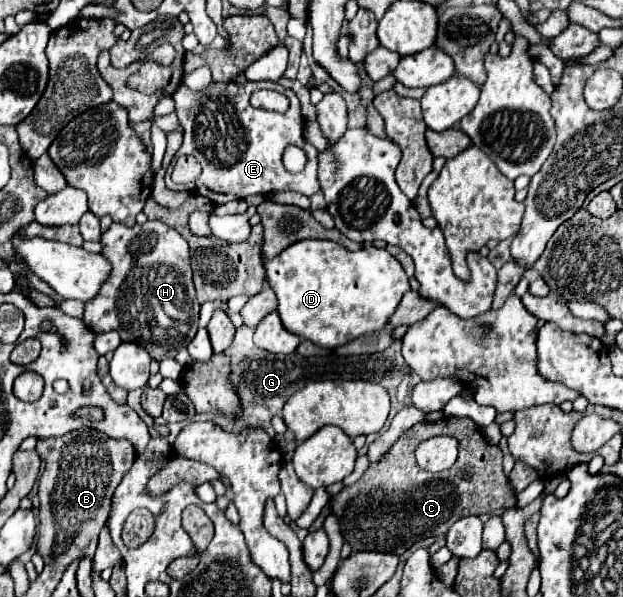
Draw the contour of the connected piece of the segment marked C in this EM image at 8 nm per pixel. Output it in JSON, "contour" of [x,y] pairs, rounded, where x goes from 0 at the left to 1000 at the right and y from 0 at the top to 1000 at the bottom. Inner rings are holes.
{"contour":[[[713,700],[700,710],[671,707],[668,714],[652,720],[639,734],[639,740],[626,750],[620,767],[613,767],[607,777],[597,777],[571,811],[552,814],[549,824],[539,827],[539,834],[533,838],[533,858],[546,868],[549,898],[552,898],[552,905],[562,905],[559,911],[565,915],[568,925],[623,925],[623,928],[645,931],[671,905],[681,905],[687,898],[713,898],[719,891],[719,884],[742,864],[754,864],[754,861],[774,864],[774,861],[793,858],[796,851],[819,851],[825,844],[828,844],[828,821],[822,821],[822,814],[815,814],[815,801],[806,791],[803,750],[790,747],[777,737],[777,730],[770,727],[770,714],[761,704]],[[703,727],[732,730],[732,737],[738,744],[738,764],[735,764],[729,784],[693,794],[693,791],[677,787],[668,777],[665,754],[677,737],[703,730]]]}

